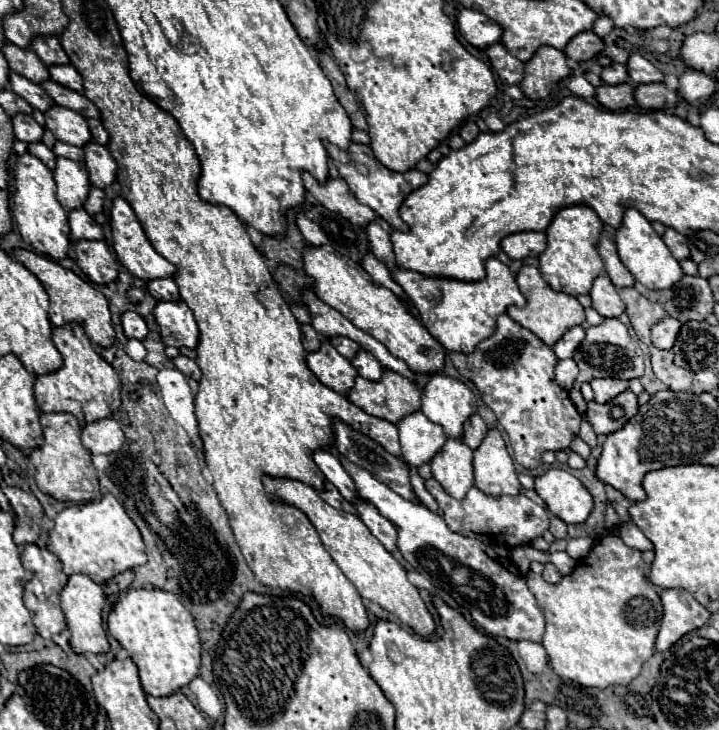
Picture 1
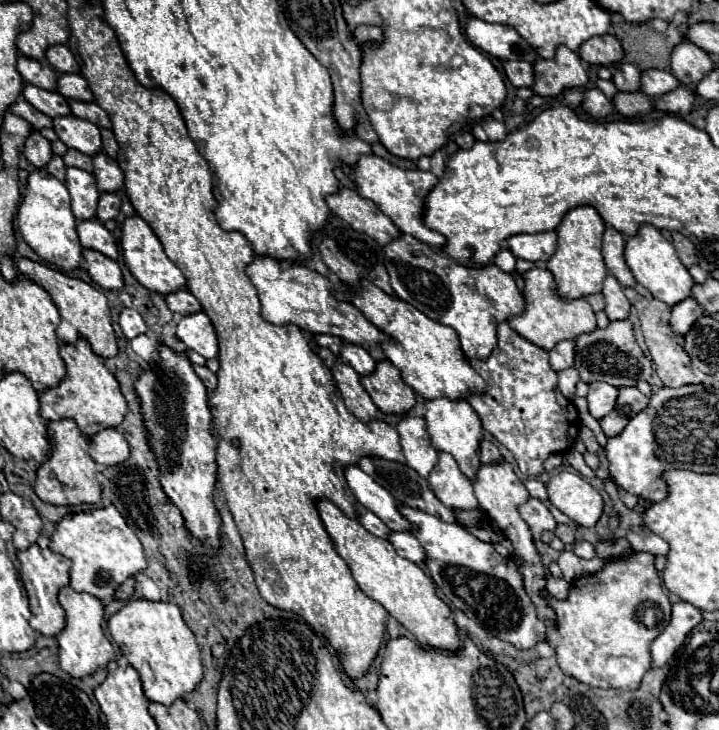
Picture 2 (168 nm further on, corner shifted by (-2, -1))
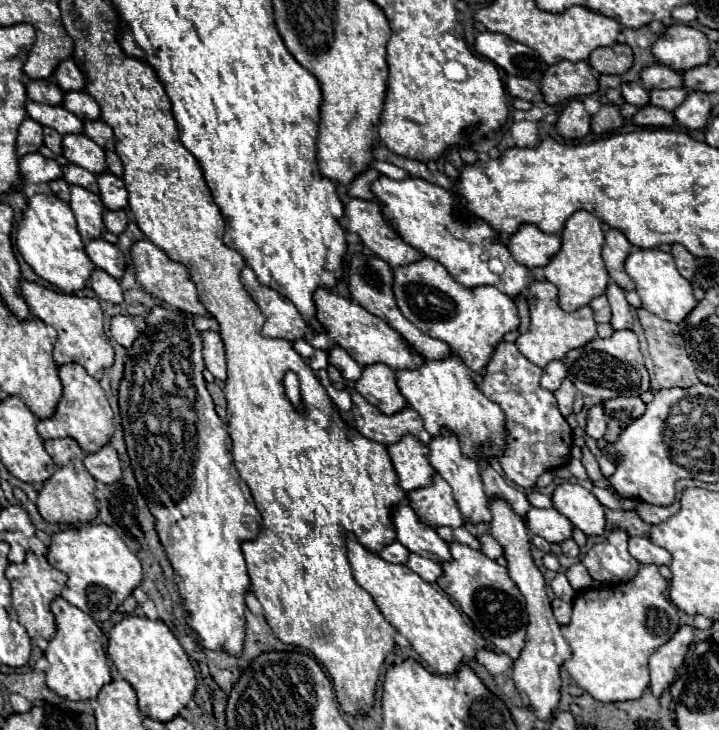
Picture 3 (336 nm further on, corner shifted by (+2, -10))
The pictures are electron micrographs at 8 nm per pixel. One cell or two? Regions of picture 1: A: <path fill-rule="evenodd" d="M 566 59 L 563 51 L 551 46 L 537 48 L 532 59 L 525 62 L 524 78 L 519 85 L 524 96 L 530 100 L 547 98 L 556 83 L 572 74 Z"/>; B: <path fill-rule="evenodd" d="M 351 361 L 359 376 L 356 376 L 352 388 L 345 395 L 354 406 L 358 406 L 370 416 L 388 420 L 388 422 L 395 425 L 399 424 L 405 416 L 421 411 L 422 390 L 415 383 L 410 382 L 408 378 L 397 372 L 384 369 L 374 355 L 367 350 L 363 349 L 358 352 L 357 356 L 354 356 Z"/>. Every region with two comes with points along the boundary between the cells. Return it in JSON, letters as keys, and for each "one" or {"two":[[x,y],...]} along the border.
{"A":"one","B":{"two":[[385,369],[381,377],[375,381],[359,375]]}}

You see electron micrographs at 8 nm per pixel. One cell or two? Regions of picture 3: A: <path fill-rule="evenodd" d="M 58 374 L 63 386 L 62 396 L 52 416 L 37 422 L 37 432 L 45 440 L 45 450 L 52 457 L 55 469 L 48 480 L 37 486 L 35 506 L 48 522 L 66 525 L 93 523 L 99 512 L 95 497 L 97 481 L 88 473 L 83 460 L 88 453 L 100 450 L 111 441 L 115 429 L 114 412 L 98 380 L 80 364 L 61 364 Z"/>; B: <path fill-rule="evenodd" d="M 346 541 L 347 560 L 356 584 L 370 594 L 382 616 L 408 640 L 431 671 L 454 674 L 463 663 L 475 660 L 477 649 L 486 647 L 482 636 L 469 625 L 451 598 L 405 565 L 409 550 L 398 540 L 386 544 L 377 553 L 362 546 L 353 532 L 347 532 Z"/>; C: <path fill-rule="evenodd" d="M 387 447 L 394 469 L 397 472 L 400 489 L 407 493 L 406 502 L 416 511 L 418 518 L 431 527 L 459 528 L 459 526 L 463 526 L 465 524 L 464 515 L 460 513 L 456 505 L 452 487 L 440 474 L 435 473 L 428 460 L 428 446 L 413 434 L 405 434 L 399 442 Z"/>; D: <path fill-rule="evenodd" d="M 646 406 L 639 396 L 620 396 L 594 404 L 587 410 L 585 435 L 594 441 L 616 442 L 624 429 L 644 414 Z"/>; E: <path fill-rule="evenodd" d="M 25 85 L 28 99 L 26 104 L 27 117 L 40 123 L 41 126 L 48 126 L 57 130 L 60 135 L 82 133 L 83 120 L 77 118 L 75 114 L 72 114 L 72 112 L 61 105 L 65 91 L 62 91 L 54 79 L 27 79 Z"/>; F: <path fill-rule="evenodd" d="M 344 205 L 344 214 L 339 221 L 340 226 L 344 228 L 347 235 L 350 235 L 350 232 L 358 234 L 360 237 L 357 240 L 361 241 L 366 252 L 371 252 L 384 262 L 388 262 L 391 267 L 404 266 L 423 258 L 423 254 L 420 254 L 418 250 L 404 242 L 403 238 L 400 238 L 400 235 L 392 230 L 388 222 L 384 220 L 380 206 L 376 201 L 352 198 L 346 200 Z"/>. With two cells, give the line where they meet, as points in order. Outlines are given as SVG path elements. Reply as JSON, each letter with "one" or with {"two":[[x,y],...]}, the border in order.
{"A":{"two":[[45,441],[48,438],[69,436],[86,455]]},"B":{"two":[[376,553],[387,561],[404,565]]},"C":{"two":[[435,473],[429,485],[412,489],[407,493]]},"D":{"two":[[601,403],[606,417],[606,430],[603,433],[603,438]]},"E":{"two":[[28,100],[40,101],[50,105],[60,105]]},"F":"one"}

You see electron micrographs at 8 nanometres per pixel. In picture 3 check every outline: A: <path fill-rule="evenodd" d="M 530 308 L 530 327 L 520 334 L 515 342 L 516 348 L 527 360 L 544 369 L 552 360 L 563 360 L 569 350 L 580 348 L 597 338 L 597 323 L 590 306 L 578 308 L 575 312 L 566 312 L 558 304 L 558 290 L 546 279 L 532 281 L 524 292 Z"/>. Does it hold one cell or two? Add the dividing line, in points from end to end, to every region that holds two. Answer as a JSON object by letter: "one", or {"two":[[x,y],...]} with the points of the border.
{"A":"one"}

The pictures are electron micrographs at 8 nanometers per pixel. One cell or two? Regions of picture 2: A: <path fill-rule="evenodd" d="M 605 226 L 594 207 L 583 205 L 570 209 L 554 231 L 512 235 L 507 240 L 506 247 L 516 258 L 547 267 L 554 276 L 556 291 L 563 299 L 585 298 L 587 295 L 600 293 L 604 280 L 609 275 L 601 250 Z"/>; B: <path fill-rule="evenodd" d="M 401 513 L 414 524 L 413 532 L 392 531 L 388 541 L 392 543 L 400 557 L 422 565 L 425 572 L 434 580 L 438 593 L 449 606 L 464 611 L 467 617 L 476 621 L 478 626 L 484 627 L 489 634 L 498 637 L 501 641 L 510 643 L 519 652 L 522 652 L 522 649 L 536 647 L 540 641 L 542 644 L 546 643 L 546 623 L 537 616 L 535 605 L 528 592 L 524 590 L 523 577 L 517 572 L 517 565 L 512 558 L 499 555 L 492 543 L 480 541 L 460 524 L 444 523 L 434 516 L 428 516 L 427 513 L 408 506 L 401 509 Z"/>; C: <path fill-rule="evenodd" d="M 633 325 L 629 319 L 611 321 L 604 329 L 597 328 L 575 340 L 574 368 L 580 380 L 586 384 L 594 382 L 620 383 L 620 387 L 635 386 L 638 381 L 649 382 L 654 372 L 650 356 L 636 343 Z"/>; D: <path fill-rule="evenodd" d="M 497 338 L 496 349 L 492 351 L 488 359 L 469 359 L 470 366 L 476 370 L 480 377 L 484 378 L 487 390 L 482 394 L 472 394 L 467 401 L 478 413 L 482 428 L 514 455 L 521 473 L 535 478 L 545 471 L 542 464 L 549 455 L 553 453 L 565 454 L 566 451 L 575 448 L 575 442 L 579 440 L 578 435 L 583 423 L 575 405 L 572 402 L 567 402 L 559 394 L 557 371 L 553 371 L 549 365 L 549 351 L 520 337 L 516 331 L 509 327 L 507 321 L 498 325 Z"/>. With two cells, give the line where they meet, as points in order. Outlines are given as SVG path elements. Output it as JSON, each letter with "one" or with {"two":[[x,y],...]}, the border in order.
{"A":{"two":[[555,230],[555,250],[542,263]]},"B":{"two":[[413,532],[413,535],[425,551],[426,556],[423,564]]},"C":"one","D":"one"}

